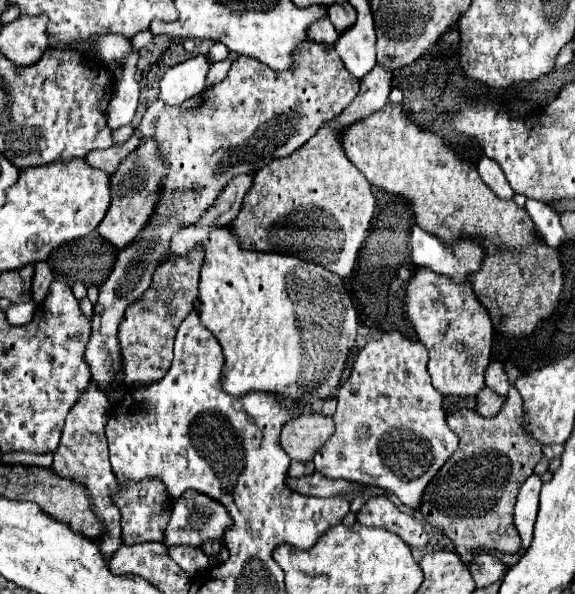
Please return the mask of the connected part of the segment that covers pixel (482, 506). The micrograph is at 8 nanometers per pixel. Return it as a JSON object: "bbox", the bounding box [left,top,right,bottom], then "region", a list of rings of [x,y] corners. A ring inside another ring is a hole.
{"bbox":[420,388,542,560],"region":[[[510,388],[506,404],[494,418],[482,418],[478,412],[462,408],[450,412],[446,420],[460,436],[460,444],[428,484],[420,512],[430,524],[448,534],[462,560],[470,560],[476,546],[510,554],[518,552],[520,534],[514,526],[516,496],[542,458],[542,444],[522,428],[522,398],[518,390]]]}

